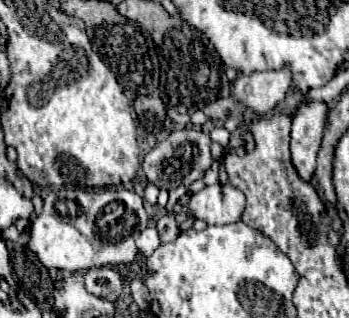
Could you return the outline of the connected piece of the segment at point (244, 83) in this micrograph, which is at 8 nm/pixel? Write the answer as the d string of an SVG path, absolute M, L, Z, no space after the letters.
M288 67L280 71L262 71L252 75L238 75L234 81L236 99L252 109L256 115L266 115L274 111L292 83L292 73Z

